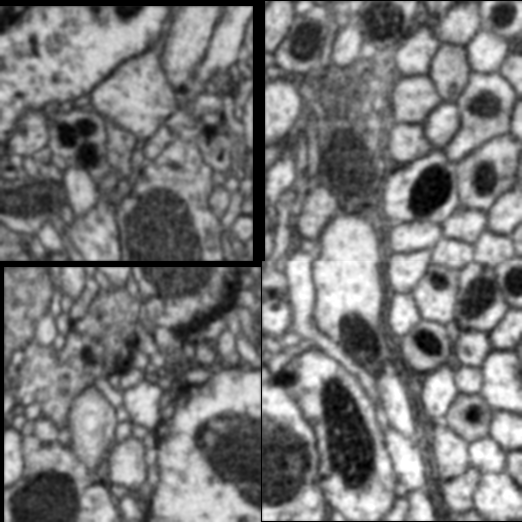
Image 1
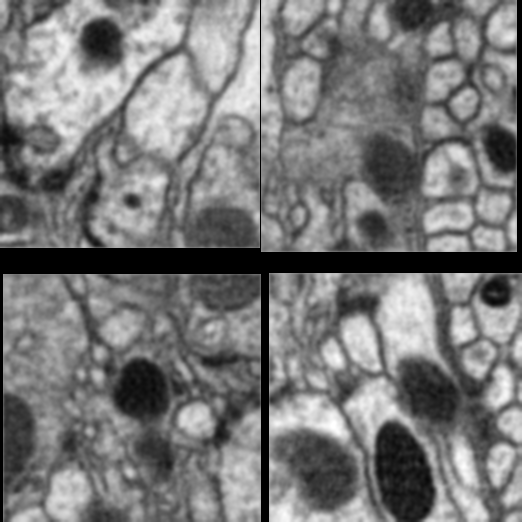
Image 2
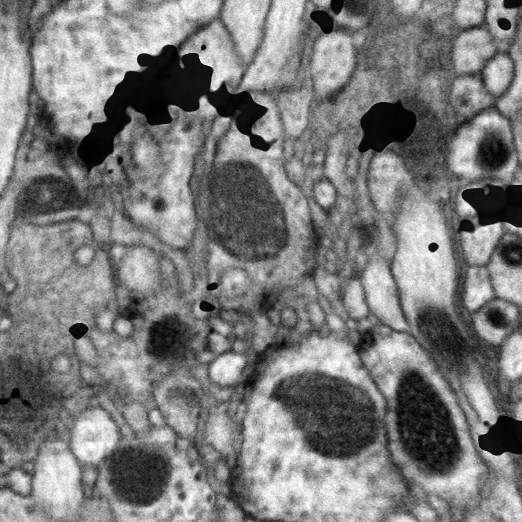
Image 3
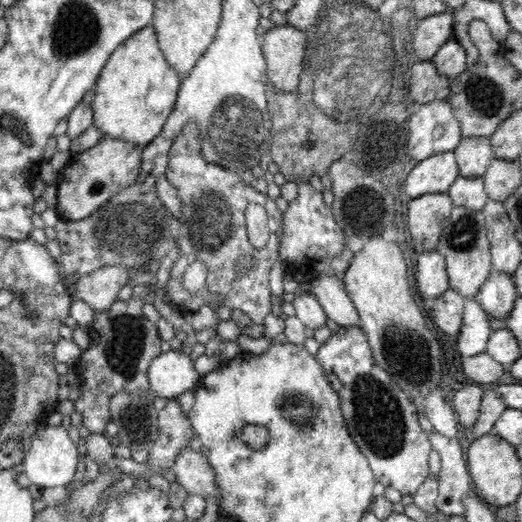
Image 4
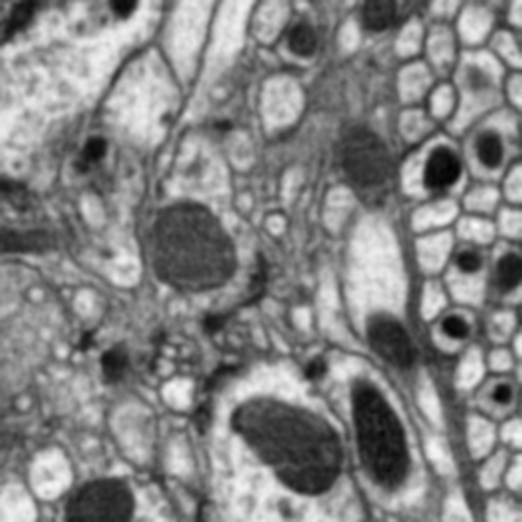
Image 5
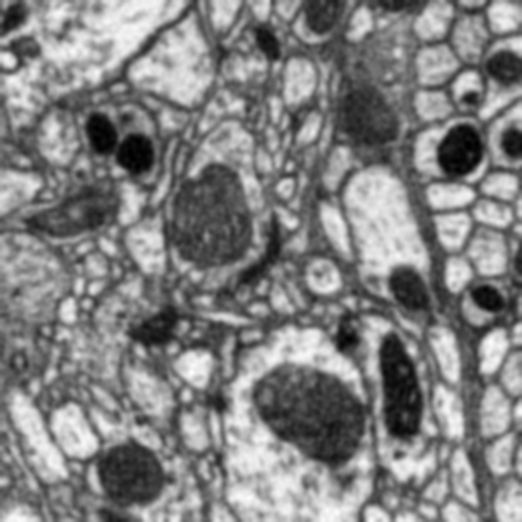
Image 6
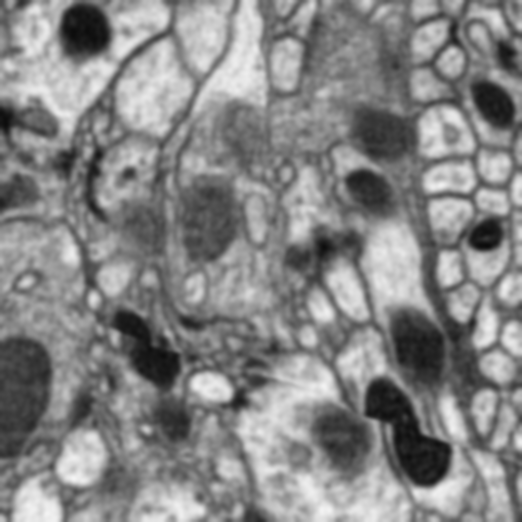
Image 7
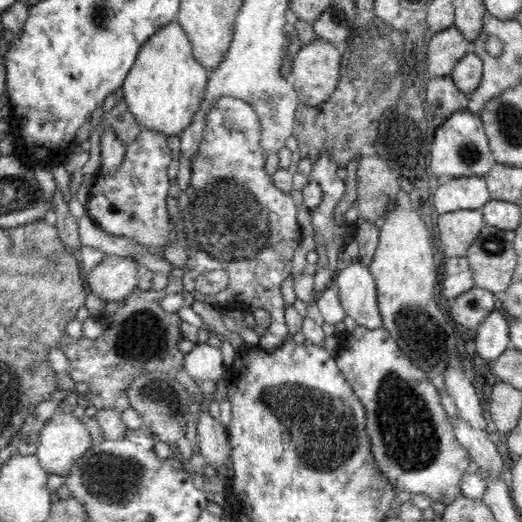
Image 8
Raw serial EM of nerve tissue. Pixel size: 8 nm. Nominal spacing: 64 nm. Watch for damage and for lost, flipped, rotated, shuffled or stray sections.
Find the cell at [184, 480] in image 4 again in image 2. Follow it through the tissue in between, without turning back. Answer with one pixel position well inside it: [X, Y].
[204, 504]

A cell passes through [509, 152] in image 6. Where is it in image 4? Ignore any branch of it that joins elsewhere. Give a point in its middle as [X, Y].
[487, 94]

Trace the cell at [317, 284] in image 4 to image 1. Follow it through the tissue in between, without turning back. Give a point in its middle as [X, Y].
[302, 293]

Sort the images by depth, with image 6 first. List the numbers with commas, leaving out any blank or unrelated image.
6, 1, 5, 3, 8, 2, 7, 4

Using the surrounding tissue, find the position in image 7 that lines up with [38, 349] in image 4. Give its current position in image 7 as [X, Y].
[76, 345]

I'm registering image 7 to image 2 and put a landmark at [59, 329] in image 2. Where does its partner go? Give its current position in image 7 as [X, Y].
[61, 269]

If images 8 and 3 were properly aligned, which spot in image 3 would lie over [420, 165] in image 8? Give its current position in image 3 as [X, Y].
[440, 163]

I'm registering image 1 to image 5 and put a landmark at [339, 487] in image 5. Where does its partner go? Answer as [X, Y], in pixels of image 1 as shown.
[303, 498]

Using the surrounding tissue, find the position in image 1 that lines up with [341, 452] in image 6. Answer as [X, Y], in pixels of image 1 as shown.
[285, 488]

